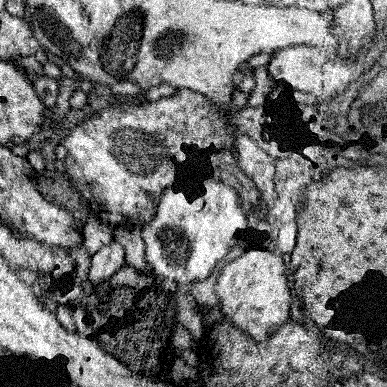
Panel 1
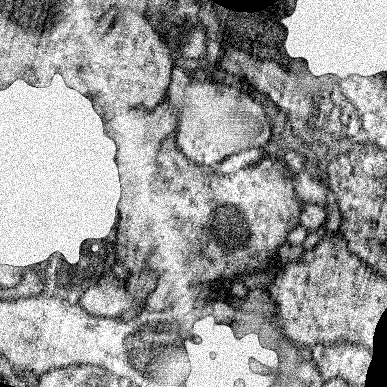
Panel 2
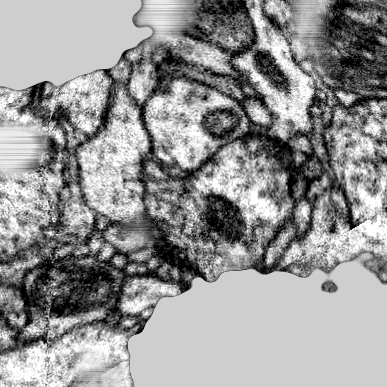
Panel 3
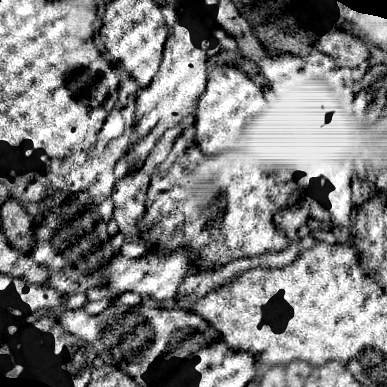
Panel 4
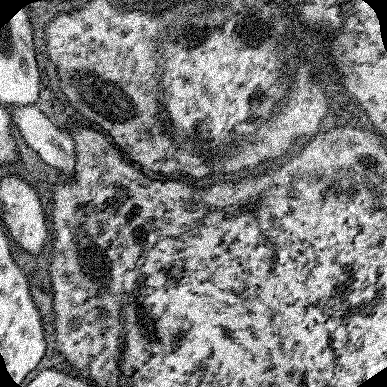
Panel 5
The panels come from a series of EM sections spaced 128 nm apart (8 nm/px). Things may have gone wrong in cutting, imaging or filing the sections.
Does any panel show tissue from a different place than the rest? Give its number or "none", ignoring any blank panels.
5

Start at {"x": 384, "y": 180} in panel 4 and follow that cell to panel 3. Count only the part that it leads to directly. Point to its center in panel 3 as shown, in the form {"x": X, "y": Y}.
{"x": 348, "y": 98}

